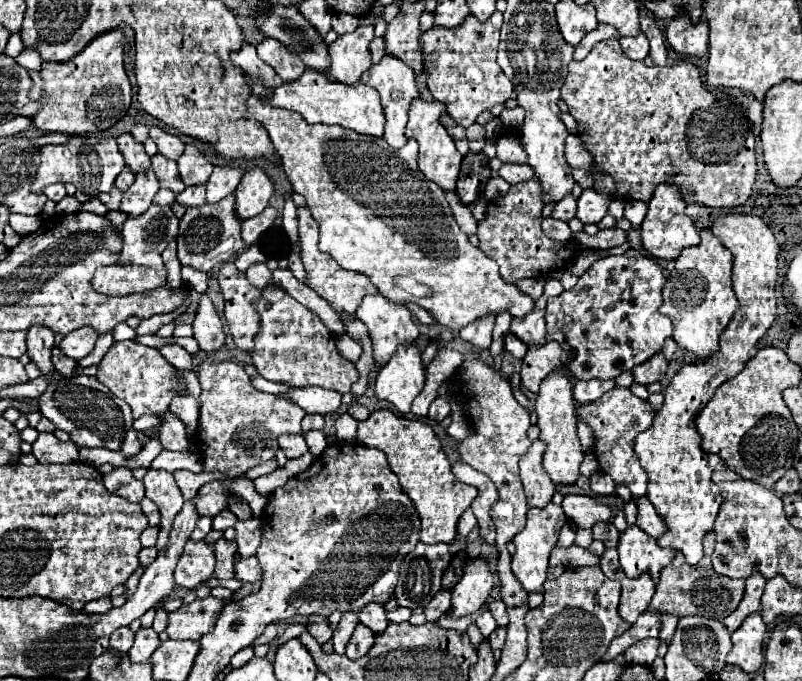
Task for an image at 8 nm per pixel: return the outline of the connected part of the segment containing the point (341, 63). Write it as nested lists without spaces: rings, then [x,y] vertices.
[[[358,25],[354,33],[338,37],[328,49],[332,57],[332,67],[326,75],[346,85],[354,85],[360,75],[372,67],[370,43],[374,39],[374,25]]]

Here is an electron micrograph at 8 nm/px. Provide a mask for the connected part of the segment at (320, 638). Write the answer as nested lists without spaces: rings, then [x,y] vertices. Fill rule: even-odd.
[[[310,615],[308,617],[308,633],[318,641],[318,643],[326,643],[332,639],[332,627],[328,617],[322,615]]]

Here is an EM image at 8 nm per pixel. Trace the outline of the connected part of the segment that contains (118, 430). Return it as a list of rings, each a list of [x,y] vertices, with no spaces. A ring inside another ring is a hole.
[[[84,377],[84,389],[68,391],[68,389],[56,389],[56,385],[50,385],[40,395],[38,401],[40,401],[42,415],[48,417],[52,423],[56,423],[58,429],[70,433],[72,441],[78,447],[106,447],[106,449],[118,451],[126,431],[132,427],[132,421],[134,421],[130,413],[130,405],[110,395],[110,391],[106,391],[106,387],[98,383],[96,377]]]

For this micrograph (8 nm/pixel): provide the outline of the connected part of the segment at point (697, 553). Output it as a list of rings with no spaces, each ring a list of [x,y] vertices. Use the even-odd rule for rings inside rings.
[[[724,215],[710,227],[712,233],[732,251],[732,287],[738,297],[738,311],[720,335],[720,349],[700,363],[686,363],[664,389],[664,403],[656,411],[650,429],[642,431],[634,441],[634,451],[648,471],[648,493],[646,497],[666,521],[666,533],[658,539],[662,547],[682,551],[690,565],[702,559],[702,539],[714,527],[722,495],[718,485],[712,483],[712,471],[722,463],[722,457],[706,453],[702,449],[702,437],[696,431],[696,417],[704,409],[706,401],[712,399],[718,385],[734,377],[746,361],[754,355],[756,341],[764,337],[776,317],[776,265],[778,265],[778,243],[770,227],[754,215]]]

